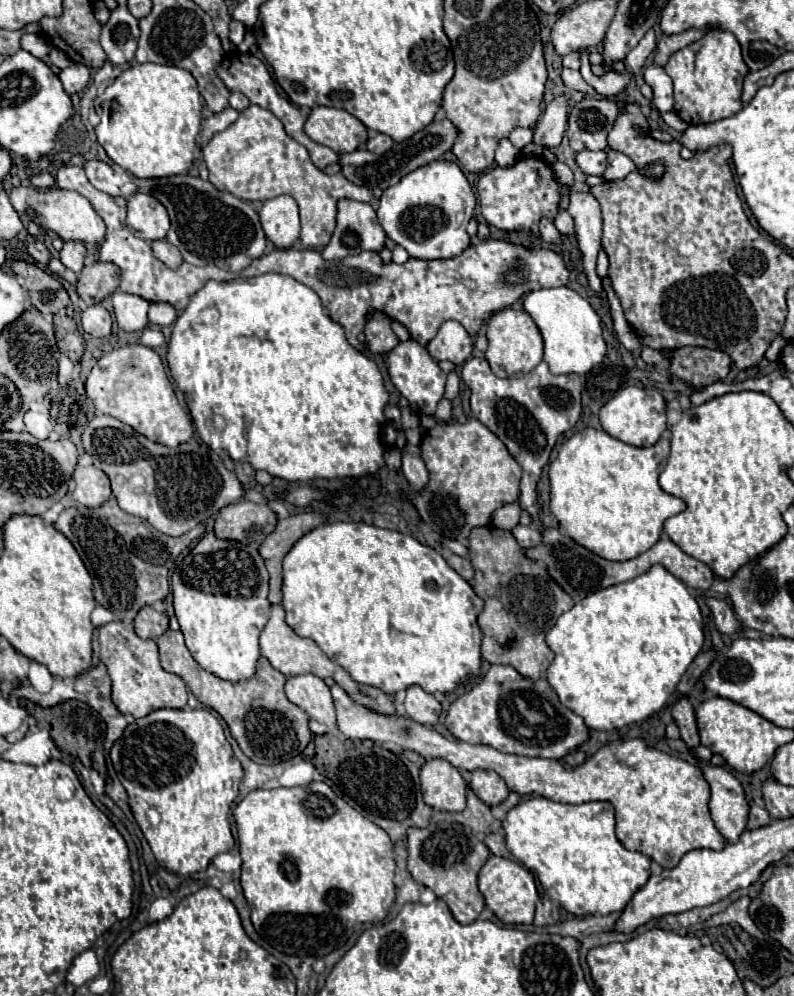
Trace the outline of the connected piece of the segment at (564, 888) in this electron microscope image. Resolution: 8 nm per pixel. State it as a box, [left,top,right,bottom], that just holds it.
[503,798,651,916]

